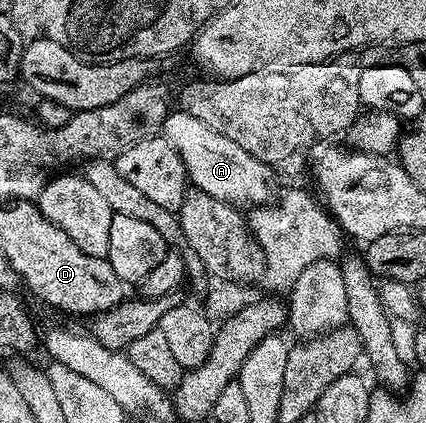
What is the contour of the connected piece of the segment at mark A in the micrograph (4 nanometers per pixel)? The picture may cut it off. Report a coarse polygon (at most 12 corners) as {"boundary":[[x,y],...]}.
{"boundary":[[194,115],[162,136],[195,188],[237,207],[273,200],[273,170]]}

